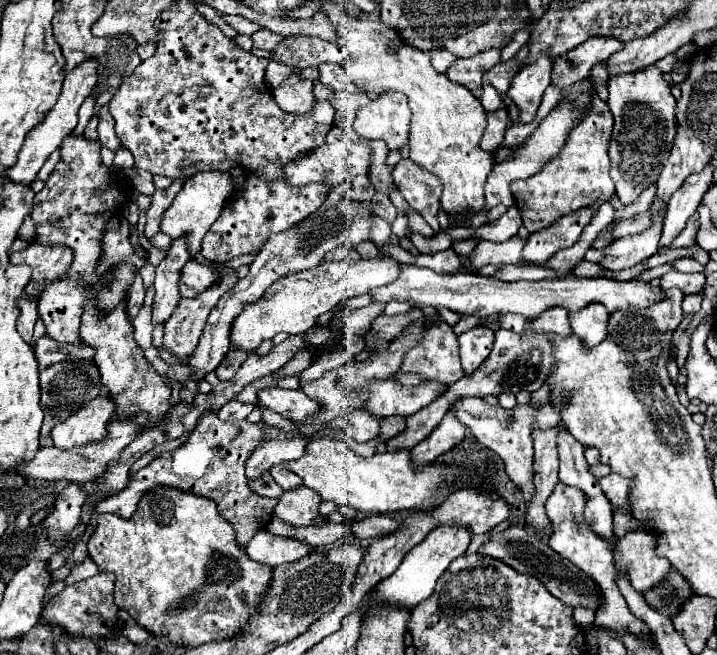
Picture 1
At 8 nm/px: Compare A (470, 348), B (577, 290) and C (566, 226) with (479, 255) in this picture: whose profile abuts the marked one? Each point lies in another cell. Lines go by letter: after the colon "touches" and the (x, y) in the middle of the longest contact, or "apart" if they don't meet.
A: apart
B: touches (467, 271)
C: touches (521, 253)

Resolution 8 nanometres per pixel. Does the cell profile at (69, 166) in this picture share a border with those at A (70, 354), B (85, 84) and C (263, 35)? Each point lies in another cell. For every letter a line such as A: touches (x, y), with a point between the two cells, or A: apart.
A: touches (61, 343)
B: touches (64, 138)
C: apart

